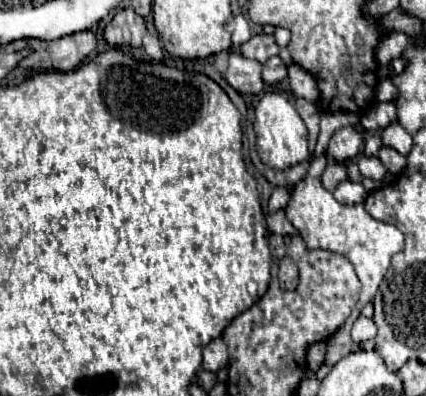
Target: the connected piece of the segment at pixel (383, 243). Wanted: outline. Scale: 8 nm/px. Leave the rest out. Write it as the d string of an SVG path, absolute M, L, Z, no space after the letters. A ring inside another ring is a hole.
M319 156L319 158L315 158L311 162L311 168L307 170L307 176L295 184L291 202L285 208L285 212L287 212L289 222L299 230L301 238L305 240L305 244L311 250L325 248L325 250L343 254L355 266L357 276L361 280L361 296L359 296L359 302L357 302L355 310L351 312L347 322L335 332L335 336L327 342L325 364L335 366L343 356L347 356L351 352L351 346L353 346L351 326L353 326L353 322L361 314L363 306L373 300L381 280L385 278L385 272L387 272L387 268L391 264L393 254L403 250L403 232L397 226L391 226L387 222L379 222L379 220L371 218L365 212L363 204L355 204L355 206L339 204L333 198L333 194L327 188L323 188L323 184L321 184L323 170L325 170L325 156Z

